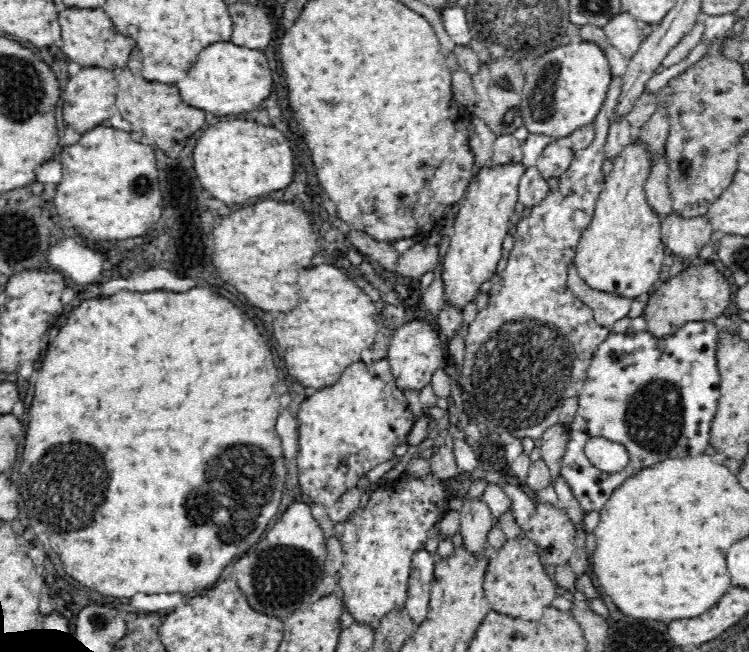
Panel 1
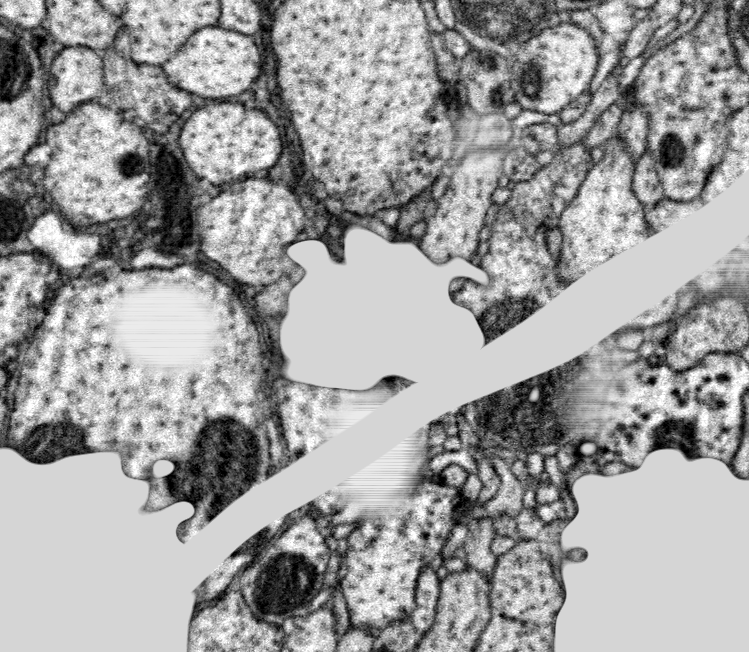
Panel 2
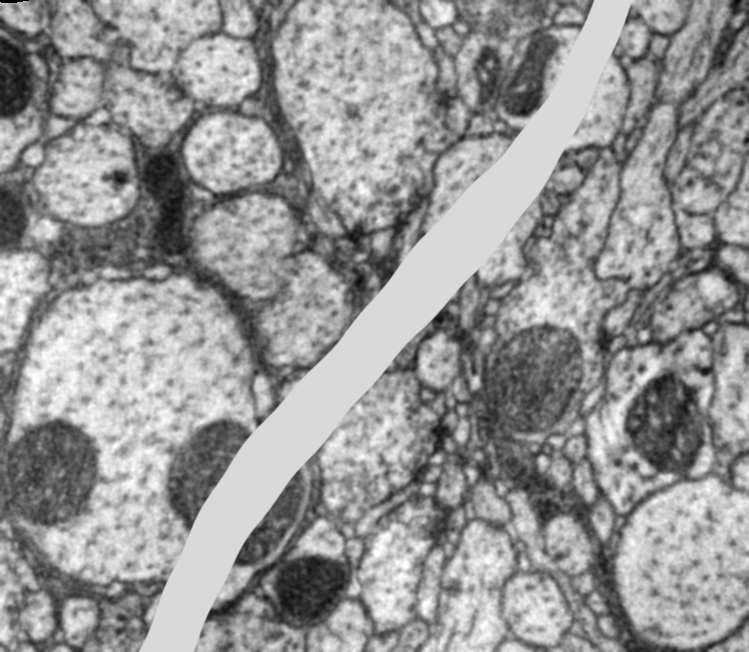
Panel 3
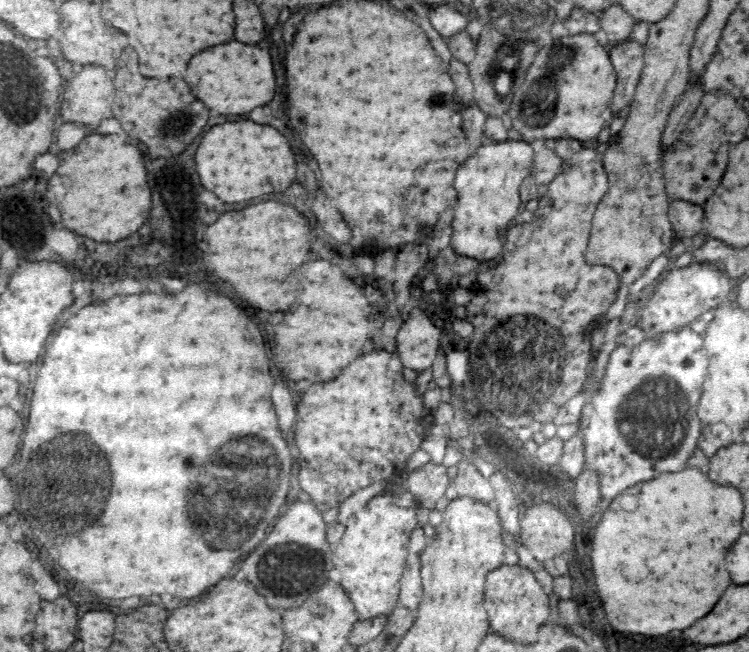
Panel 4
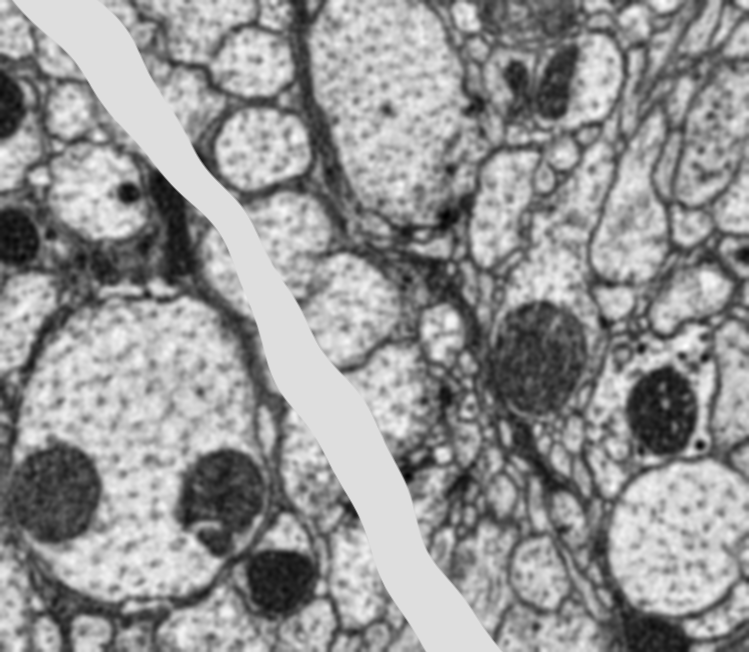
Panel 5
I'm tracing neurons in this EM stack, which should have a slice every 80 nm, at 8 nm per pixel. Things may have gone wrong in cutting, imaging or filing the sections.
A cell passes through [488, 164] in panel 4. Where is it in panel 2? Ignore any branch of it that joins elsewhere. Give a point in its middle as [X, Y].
[451, 236]

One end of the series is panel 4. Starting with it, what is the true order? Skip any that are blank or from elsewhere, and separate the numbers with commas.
4, 3, 5, 1, 2

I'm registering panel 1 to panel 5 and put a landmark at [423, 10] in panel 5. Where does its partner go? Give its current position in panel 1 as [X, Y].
[410, 19]

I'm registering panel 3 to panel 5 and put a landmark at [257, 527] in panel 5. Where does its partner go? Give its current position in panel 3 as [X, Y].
[289, 535]

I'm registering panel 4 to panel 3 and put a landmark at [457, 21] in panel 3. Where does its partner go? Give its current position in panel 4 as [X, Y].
[472, 32]

